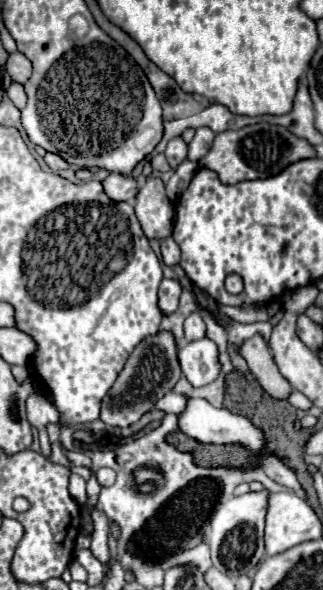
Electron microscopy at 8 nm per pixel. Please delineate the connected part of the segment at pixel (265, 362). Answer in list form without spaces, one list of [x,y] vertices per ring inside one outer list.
[[[260,334],[246,340],[240,354],[246,358],[250,372],[256,376],[256,380],[260,382],[260,386],[264,388],[266,394],[270,394],[276,400],[288,400],[288,396],[292,392],[292,386],[278,372],[278,366],[272,360],[268,342]]]

